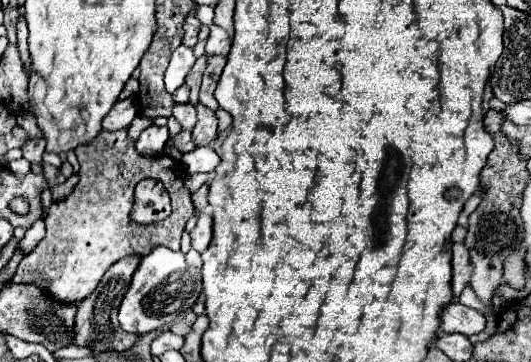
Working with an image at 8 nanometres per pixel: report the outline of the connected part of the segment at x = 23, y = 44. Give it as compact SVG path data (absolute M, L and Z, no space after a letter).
M23 17L17 21L17 47L19 47L19 53L21 53L21 61L25 65L25 71L29 73L31 61L29 61L29 49L27 49L27 23L25 23Z

